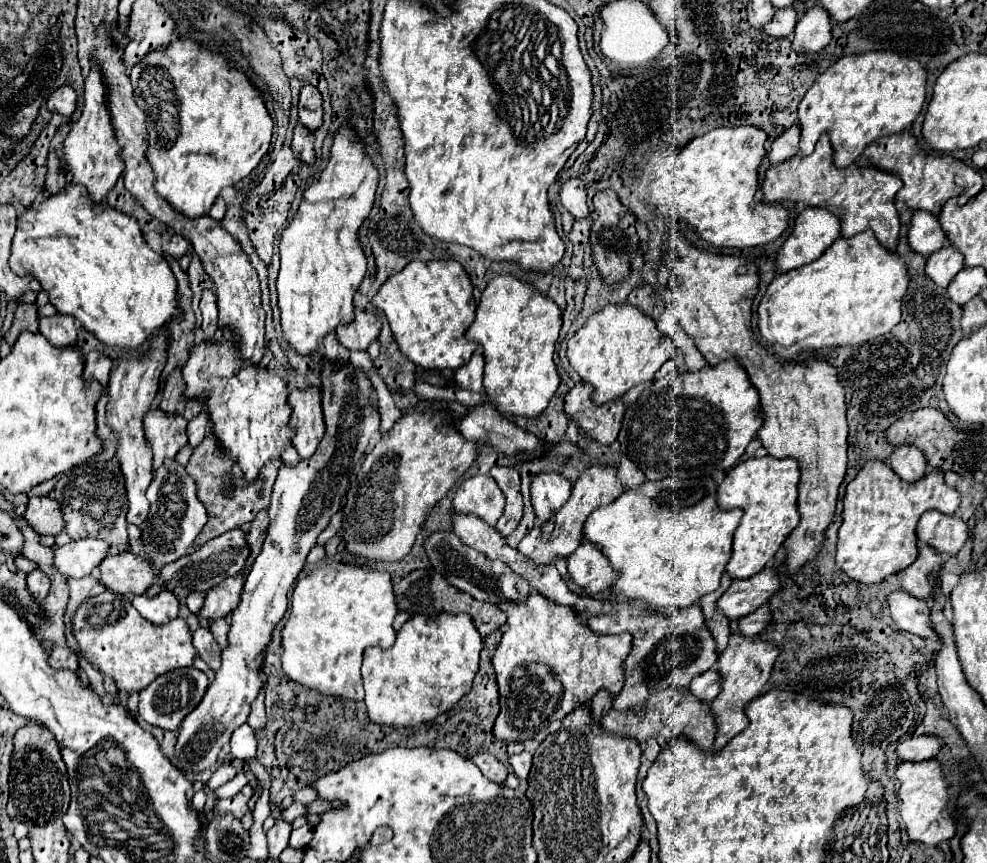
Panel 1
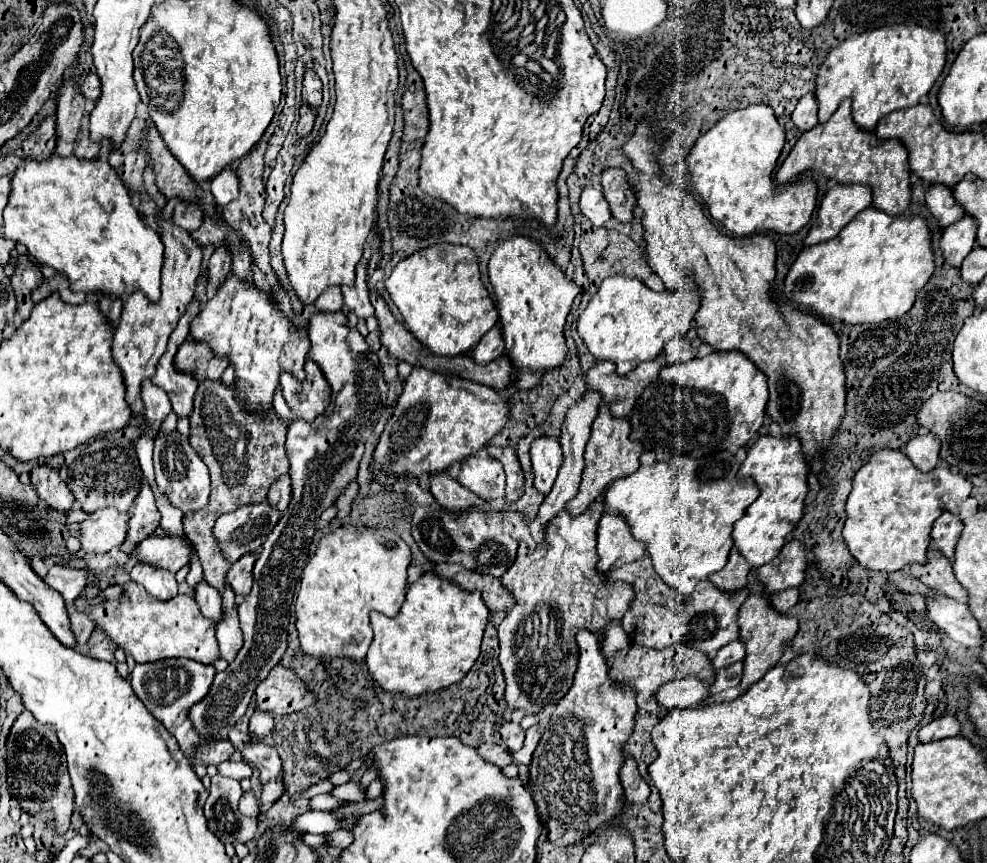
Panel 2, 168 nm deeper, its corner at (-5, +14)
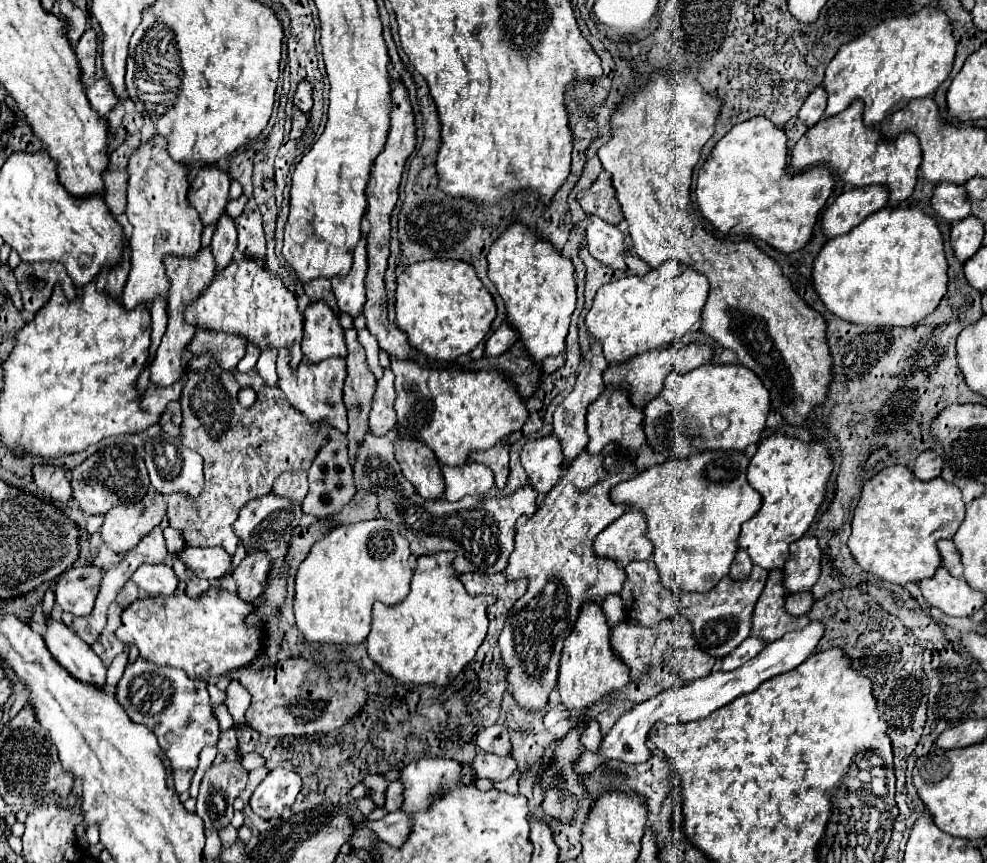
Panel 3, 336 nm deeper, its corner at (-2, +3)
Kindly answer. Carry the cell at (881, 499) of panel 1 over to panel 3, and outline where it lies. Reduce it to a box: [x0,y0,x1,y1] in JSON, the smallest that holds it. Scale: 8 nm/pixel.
[848,465,964,583]

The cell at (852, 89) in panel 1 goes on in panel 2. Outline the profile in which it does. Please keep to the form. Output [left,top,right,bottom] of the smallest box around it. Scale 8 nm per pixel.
[791,24,945,132]

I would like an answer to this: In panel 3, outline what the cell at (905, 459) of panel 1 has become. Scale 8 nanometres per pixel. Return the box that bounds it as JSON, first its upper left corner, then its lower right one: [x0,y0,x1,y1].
[914,451,944,481]

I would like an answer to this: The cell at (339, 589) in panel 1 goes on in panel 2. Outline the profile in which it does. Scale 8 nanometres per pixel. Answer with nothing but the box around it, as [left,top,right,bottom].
[295,526,411,660]

